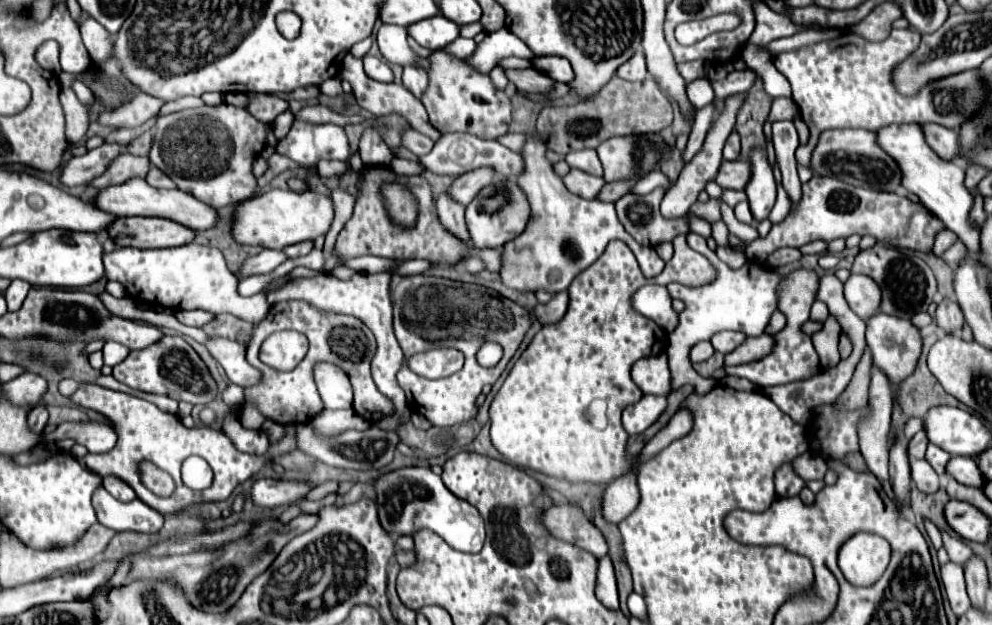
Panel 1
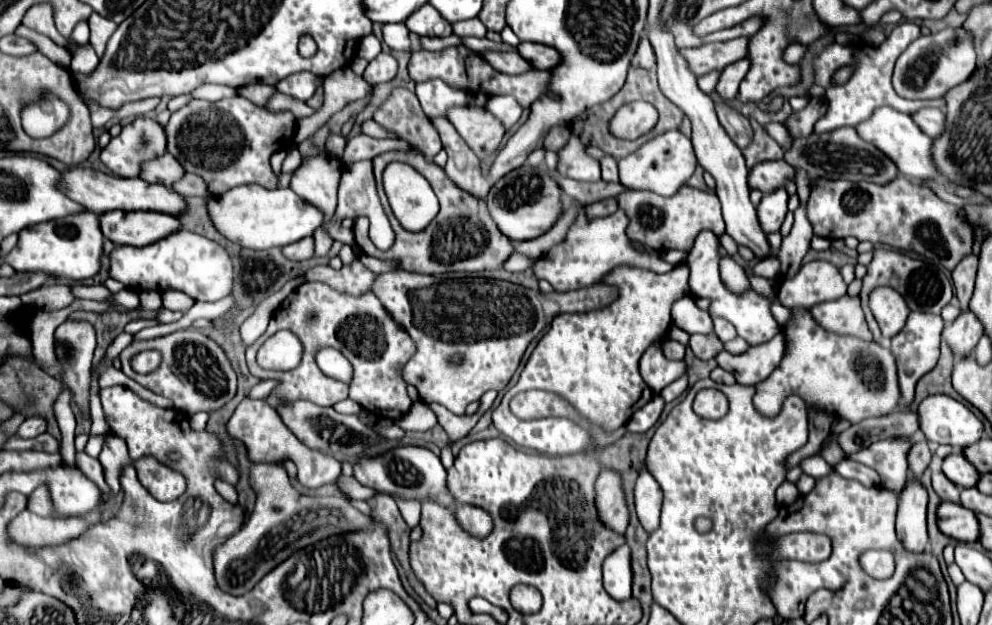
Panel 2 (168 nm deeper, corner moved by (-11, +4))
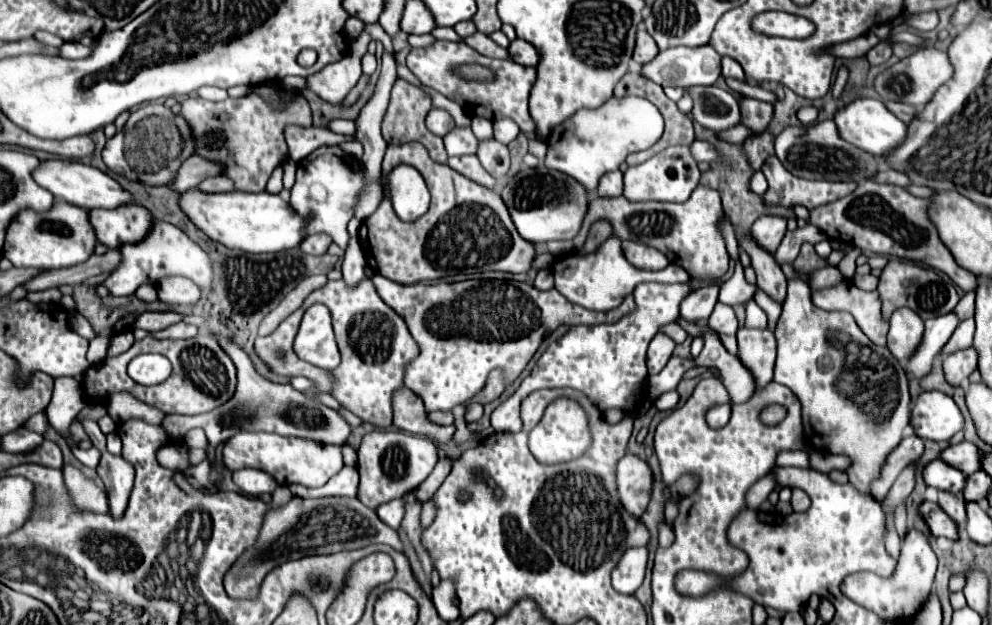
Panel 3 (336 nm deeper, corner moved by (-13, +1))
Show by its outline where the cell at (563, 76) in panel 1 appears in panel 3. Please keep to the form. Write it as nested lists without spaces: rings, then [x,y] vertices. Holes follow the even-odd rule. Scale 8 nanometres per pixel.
[[[523,39],[511,41],[511,45],[509,45],[507,51],[509,51],[509,57],[511,57],[515,63],[519,63],[519,65],[535,67],[535,65],[539,63],[539,53],[537,53],[537,49],[535,49],[531,43],[523,41]]]

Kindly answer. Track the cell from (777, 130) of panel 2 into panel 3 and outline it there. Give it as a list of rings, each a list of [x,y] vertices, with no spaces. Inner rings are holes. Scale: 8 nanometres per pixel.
[[[735,125],[735,129],[727,129],[723,133],[717,133],[717,139],[727,141],[727,143],[743,143],[749,135],[751,135],[751,131],[747,127],[743,129],[743,125]]]

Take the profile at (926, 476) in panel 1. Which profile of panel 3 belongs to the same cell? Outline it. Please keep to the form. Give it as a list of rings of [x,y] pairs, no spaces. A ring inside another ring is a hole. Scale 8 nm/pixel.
[[[939,491],[939,507],[955,521],[955,525],[957,525],[957,529],[961,531],[963,527],[965,527],[965,523],[967,523],[967,515],[965,515],[965,503],[963,501],[959,501],[953,493],[943,493],[943,491]]]

